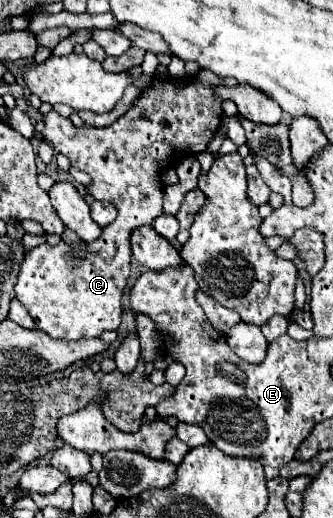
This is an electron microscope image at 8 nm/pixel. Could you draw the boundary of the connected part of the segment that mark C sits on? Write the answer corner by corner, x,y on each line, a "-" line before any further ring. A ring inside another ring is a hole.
204,69
194,79
188,79
184,83
154,77
152,87
142,91
142,95
132,105
132,109
108,127
82,125
76,129
70,123
70,119
60,117
56,111
50,111
44,117
46,123
42,131
44,139
52,143
56,153
66,155
72,167
86,171
92,177
92,185
88,187
88,191
94,195
94,199
108,199
114,205
118,205
118,217
116,221
106,225
102,229
102,235
94,239
90,245
66,245
64,241
60,241
58,245
42,243
26,253
16,281
16,297
28,309
38,329
46,331
54,339
78,341
84,337
100,337
104,331
116,331
120,327
120,319
122,319
120,299
126,287
126,279
130,275
130,259
132,259
130,235
134,229
142,225
150,225
162,213
162,187
158,183
160,173
166,167
176,165
180,157
204,151
212,141
222,117
222,107
220,107
222,99
216,97
210,87
222,83
234,85
236,81
230,79
220,81
220,77

